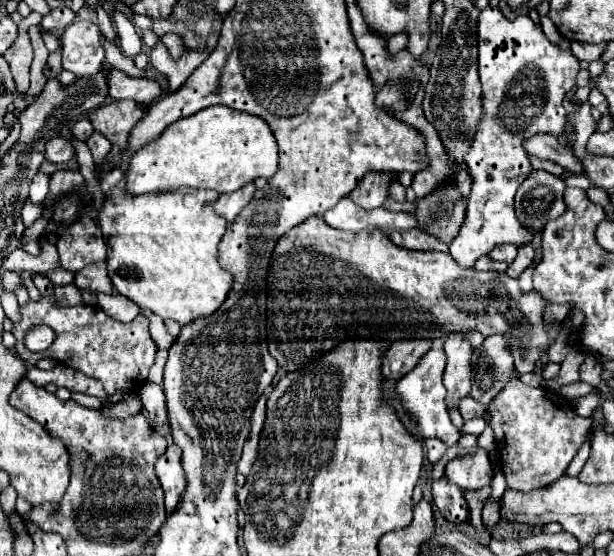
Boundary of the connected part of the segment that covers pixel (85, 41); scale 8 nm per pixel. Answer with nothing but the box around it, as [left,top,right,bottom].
[62,21,104,77]

